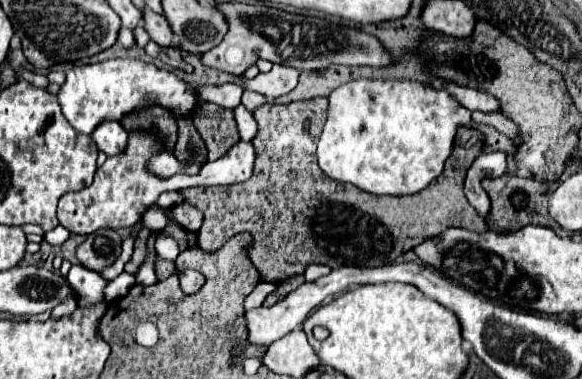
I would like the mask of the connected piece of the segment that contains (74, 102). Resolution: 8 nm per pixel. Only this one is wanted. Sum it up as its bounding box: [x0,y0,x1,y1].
[57,59,199,135]

